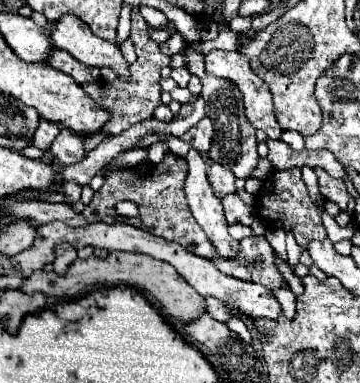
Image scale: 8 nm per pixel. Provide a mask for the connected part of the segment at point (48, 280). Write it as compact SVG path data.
M113 251L109 257L99 259L99 257L89 257L89 259L75 259L75 263L67 269L65 275L55 275L53 271L35 271L31 277L23 279L21 291L23 293L43 293L45 297L51 299L65 299L65 297L77 297L83 293L85 287L89 285L127 285L127 287L139 287L143 293L149 293L167 315L173 315L181 321L193 321L197 319L203 311L203 295L199 295L195 289L189 287L189 283L169 265L163 261L157 261L149 255L143 253L123 253L123 251Z

